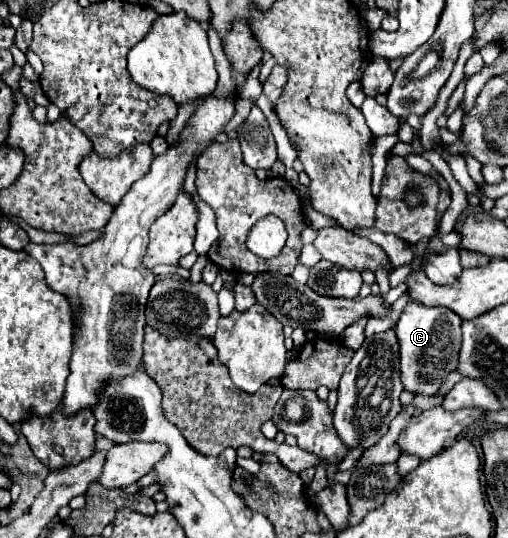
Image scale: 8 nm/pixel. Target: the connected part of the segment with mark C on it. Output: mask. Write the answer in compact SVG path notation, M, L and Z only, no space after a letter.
M407 304L395 326L395 332L399 338L399 372L403 376L403 388L417 396L433 396L435 392L439 392L441 382L451 372L457 370L459 344L461 344L461 318L449 308L429 308L421 304Z

